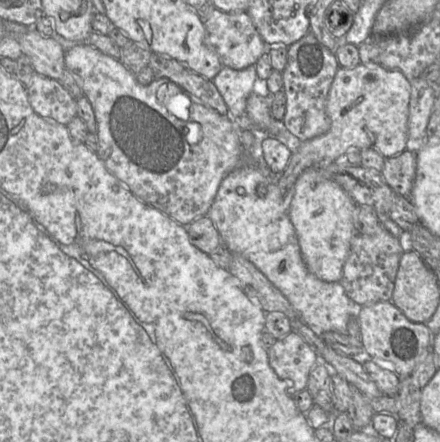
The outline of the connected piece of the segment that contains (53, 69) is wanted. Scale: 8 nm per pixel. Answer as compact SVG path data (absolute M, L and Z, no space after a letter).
M29 28L18 38L23 55L28 57L36 73L58 80L65 71L64 47L54 36L43 36Z

